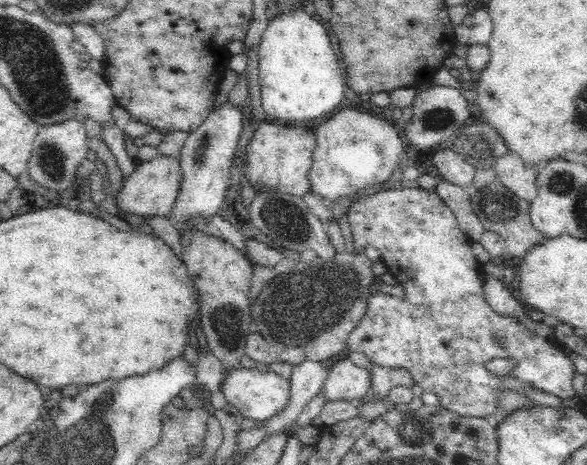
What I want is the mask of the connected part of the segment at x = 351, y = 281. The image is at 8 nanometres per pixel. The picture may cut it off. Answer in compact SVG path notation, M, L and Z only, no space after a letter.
M336 253L328 262L318 256L307 263L295 263L288 272L272 278L251 304L254 328L269 342L280 361L297 365L305 360L322 361L346 348L348 334L368 310L368 296L374 288L373 262L362 253Z

